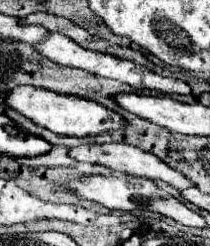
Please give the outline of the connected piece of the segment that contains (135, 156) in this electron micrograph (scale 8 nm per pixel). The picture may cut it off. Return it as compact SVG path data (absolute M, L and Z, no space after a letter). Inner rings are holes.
M124 141L70 147L68 155L72 155L72 159L76 159L76 161L106 165L112 171L122 171L122 173L138 175L138 177L146 177L146 179L160 179L160 181L174 185L176 189L190 187L190 181L182 173L170 169L164 161L160 161L152 153L142 151L140 147L128 145Z

